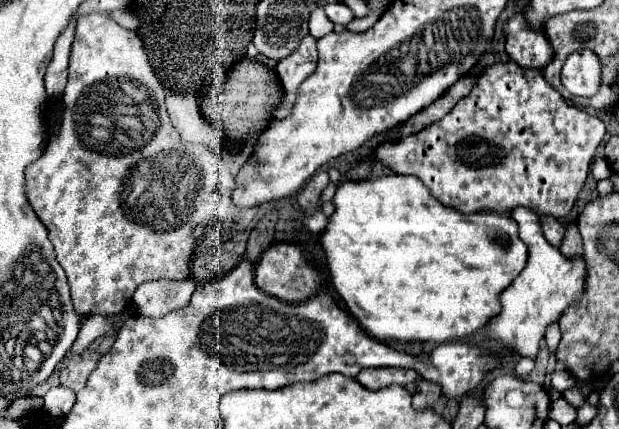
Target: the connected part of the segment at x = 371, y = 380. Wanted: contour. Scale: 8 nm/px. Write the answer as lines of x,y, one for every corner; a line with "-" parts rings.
376,368
376,370
362,370
356,380
368,390
380,390
392,384
406,386
418,378
416,370
410,368

